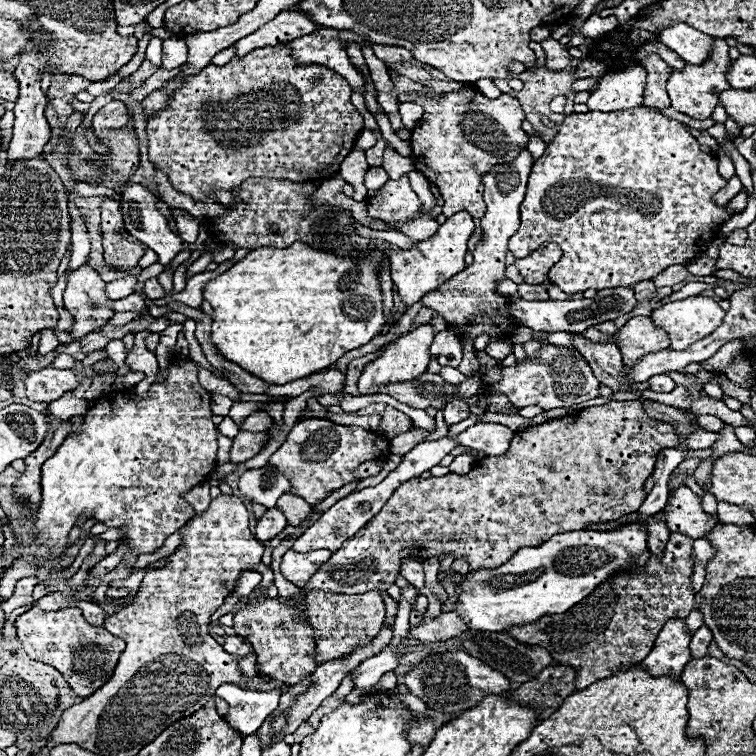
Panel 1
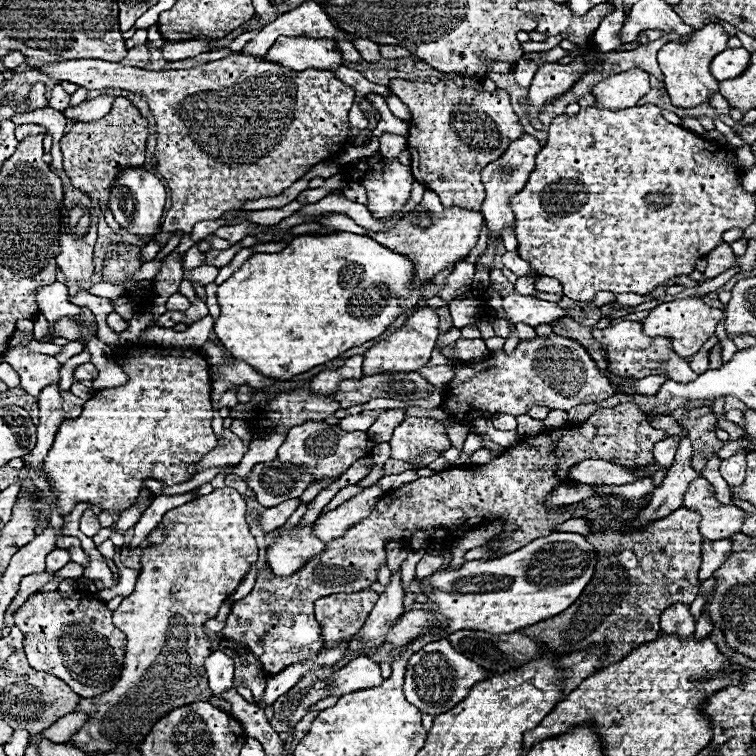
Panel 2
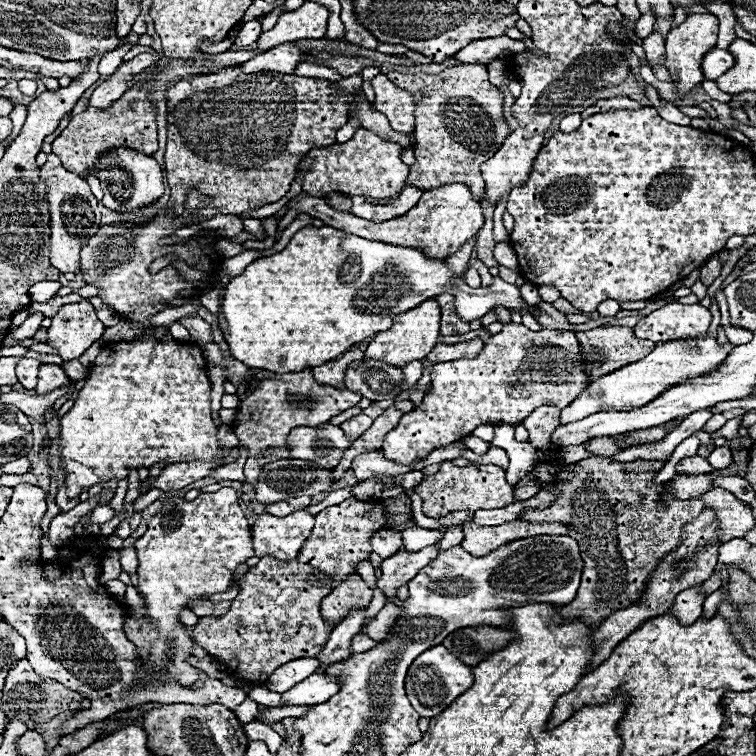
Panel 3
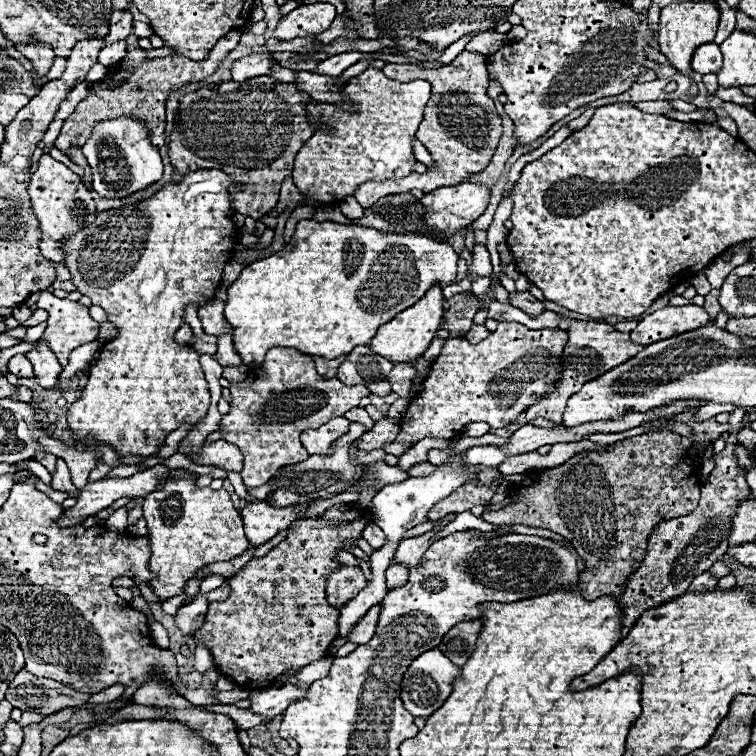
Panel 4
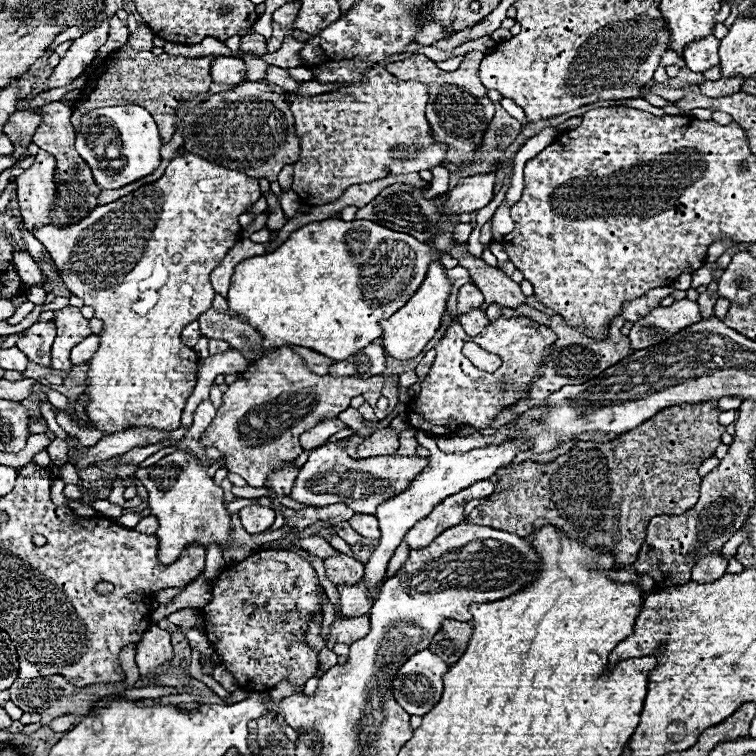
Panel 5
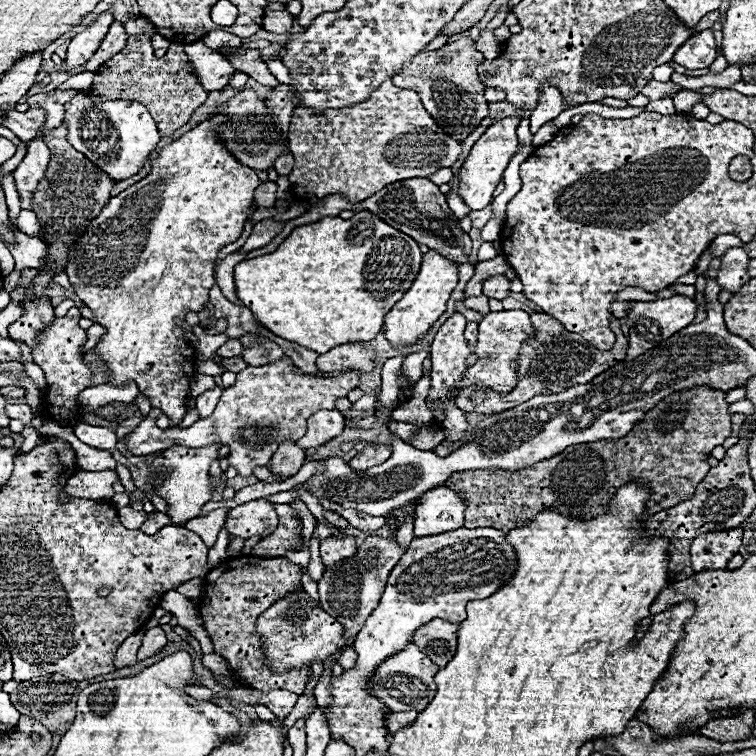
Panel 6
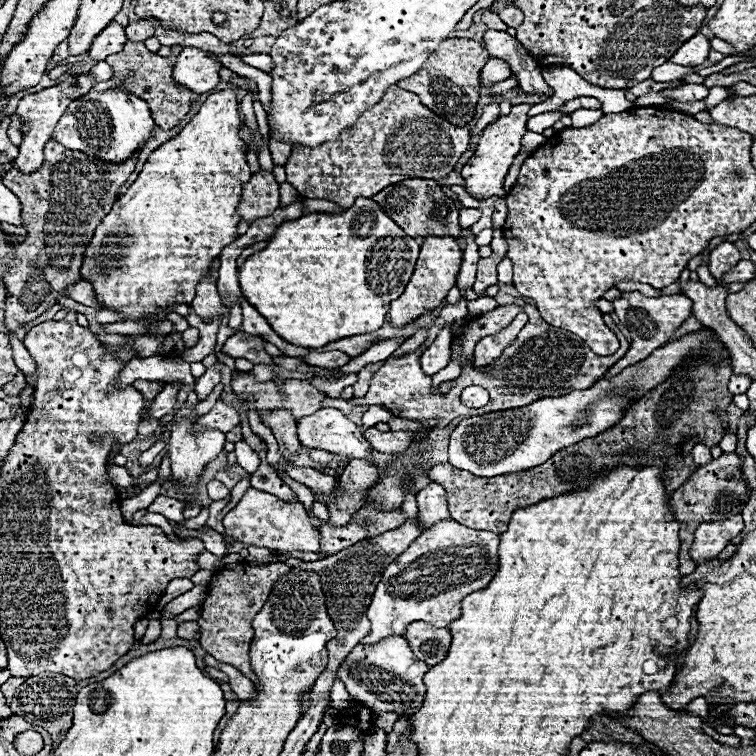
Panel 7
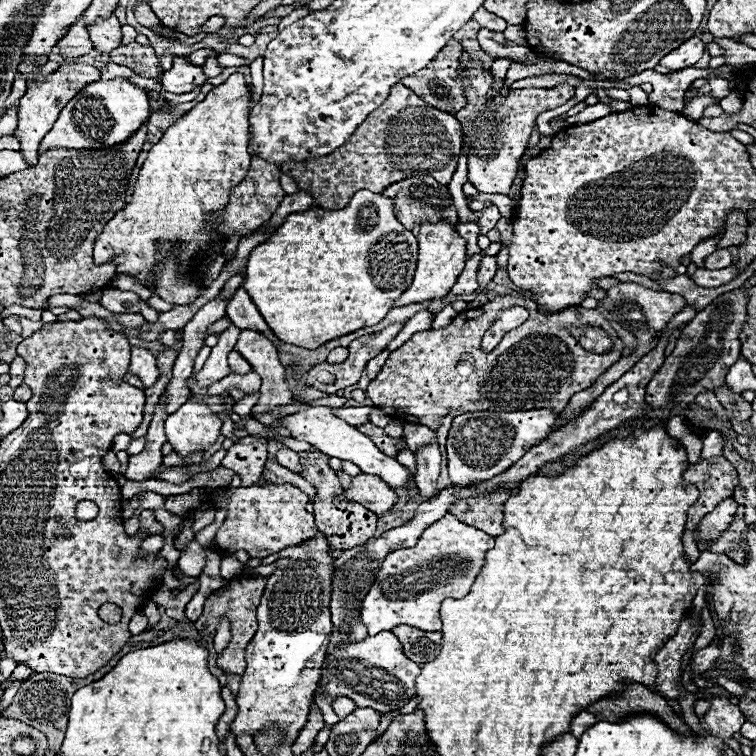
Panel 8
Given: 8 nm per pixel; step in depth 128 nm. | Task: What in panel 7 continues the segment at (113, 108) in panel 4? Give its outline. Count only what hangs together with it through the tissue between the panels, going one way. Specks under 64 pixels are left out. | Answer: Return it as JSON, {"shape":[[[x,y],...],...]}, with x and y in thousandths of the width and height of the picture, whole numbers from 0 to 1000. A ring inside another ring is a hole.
{"shape":[[[167,56],[164,66],[159,71],[148,71],[140,77],[140,82],[148,87],[148,93],[153,93],[148,101],[153,106],[151,119],[161,119],[169,124],[180,124],[183,130],[190,130],[198,140],[204,164],[214,172],[225,172],[225,169],[235,167],[262,130],[259,122],[249,119],[246,114],[235,114],[228,103],[230,82],[233,82],[238,66],[241,66],[241,61],[228,61],[228,71],[222,77],[214,77],[214,74],[198,69],[190,61],[190,56]]]}

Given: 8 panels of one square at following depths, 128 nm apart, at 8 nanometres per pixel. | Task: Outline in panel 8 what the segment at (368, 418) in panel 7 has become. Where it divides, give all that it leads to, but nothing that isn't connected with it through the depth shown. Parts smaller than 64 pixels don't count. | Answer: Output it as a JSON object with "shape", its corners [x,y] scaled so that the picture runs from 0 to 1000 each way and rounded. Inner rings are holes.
{"shape":[[[474,537],[474,540],[444,540],[442,542],[444,548],[450,548],[450,553],[466,558],[468,563],[476,563],[476,561],[484,561],[487,553],[489,553],[489,545],[492,540],[489,537]]]}

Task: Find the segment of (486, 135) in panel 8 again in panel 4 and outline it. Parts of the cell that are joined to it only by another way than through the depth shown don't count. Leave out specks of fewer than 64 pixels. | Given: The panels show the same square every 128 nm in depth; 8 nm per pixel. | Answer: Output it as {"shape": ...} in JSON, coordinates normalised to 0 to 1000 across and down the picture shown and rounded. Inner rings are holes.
{"shape":[[[611,241],[603,246],[585,246],[579,251],[571,251],[561,257],[556,265],[563,278],[561,296],[566,299],[566,304],[574,304],[579,310],[579,317],[598,315],[601,310],[606,310],[608,304],[614,304],[640,283],[646,272],[646,262],[648,262],[648,254],[627,241]]]}

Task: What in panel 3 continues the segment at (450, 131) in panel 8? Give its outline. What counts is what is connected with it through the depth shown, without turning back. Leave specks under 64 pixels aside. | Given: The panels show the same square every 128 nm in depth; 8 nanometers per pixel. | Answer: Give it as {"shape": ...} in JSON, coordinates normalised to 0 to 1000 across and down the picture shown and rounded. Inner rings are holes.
{"shape":[[[500,98],[492,106],[497,122],[495,140],[500,148],[511,151],[516,167],[529,175],[542,175],[548,169],[548,130],[542,122],[521,114],[508,98]],[[474,169],[466,185],[455,190],[442,190],[437,196],[407,201],[405,209],[413,209],[413,222],[402,228],[399,251],[413,259],[452,254],[460,259],[487,257],[497,265],[521,262],[534,251],[542,228],[542,222],[529,212],[529,201],[532,193],[526,193],[524,188],[508,188],[489,172]]]}

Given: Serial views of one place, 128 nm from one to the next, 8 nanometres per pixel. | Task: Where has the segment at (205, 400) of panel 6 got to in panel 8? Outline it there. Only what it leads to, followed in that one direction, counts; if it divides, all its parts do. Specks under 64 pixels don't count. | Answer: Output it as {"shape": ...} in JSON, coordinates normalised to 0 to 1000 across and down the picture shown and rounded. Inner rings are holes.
{"shape":[[[304,431],[302,437],[294,439],[294,444],[288,447],[288,455],[280,460],[270,487],[262,495],[257,495],[265,513],[275,513],[278,508],[294,503],[296,497],[302,497],[307,492],[302,484],[302,468],[307,466],[307,458],[312,455],[315,444],[317,444],[317,437],[312,431]]]}

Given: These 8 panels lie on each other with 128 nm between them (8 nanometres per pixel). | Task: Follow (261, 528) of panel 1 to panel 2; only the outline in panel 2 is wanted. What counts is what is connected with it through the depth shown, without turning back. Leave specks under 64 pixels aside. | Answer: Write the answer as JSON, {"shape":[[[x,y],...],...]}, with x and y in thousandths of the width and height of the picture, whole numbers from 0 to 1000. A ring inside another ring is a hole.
{"shape":[[[381,661],[381,664],[373,664],[370,669],[362,669],[362,672],[352,672],[344,683],[344,696],[347,696],[347,704],[354,706],[360,701],[370,698],[378,693],[381,685],[386,681],[386,677],[394,672],[397,661]]]}

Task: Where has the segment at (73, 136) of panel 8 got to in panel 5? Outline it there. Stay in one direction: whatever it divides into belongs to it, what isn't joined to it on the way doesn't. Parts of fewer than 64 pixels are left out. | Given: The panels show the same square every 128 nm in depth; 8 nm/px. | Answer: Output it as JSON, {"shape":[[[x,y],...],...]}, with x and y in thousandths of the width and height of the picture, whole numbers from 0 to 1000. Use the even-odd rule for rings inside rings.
{"shape":[[[169,138],[169,140],[143,140],[143,143],[130,143],[122,146],[119,151],[114,151],[108,156],[108,167],[106,175],[101,177],[101,198],[103,204],[116,214],[116,220],[122,222],[124,238],[130,241],[130,246],[135,251],[153,251],[153,249],[164,249],[196,230],[201,230],[209,217],[212,217],[212,177],[209,177],[209,167],[204,164],[201,153],[180,138]]]}

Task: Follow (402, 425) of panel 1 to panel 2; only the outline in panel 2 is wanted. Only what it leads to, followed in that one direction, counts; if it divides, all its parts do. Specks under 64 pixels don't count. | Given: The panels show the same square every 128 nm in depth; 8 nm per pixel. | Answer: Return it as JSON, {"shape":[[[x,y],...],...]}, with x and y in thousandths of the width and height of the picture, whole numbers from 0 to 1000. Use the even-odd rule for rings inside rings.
{"shape":[[[511,542],[508,548],[500,550],[500,556],[489,563],[487,577],[497,579],[497,585],[516,585],[521,566],[537,553],[534,542]]]}

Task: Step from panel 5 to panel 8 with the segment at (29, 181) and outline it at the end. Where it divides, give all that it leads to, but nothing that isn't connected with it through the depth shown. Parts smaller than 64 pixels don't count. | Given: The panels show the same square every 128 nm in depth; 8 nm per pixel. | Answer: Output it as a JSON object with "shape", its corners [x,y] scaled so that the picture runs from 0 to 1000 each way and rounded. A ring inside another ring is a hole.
{"shape":[[[87,85],[79,87],[66,106],[61,108],[45,108],[37,106],[37,119],[26,132],[24,140],[24,167],[19,172],[19,180],[26,185],[26,201],[32,206],[32,212],[37,214],[37,220],[45,220],[50,214],[50,196],[53,188],[58,183],[58,177],[63,177],[63,172],[69,172],[79,146],[87,140],[87,135],[93,135],[111,114],[122,111],[132,106],[132,93],[124,87],[114,87],[114,85]]]}

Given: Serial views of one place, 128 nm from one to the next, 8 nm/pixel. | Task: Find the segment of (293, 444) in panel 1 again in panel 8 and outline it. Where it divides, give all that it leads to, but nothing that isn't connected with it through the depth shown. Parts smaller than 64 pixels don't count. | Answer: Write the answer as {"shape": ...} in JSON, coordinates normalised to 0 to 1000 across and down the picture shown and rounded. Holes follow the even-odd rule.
{"shape":[[[431,537],[407,540],[405,545],[384,548],[376,558],[378,558],[378,566],[386,571],[386,579],[402,582],[402,585],[413,587],[415,593],[421,593],[423,598],[429,598],[429,601],[434,601],[434,603],[442,603],[442,606],[450,606],[450,608],[463,608],[463,611],[468,611],[479,624],[503,630],[503,632],[505,632],[513,643],[519,643],[519,646],[534,643],[534,640],[542,635],[540,619],[534,619],[532,614],[526,614],[521,606],[505,601],[487,577],[481,577],[479,571],[474,571],[471,563],[450,556],[450,553],[439,545],[439,540],[431,540]]]}

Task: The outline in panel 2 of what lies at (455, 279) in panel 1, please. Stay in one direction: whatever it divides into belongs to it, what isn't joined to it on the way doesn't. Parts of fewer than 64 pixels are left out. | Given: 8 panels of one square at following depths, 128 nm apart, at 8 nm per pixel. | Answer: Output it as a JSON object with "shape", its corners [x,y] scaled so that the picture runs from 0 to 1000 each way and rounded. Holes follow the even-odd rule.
{"shape":[[[693,177],[693,180],[688,180],[685,185],[680,185],[680,188],[675,190],[672,201],[669,201],[661,212],[646,217],[646,220],[638,225],[638,241],[640,241],[640,246],[643,246],[643,265],[640,265],[640,270],[638,270],[638,286],[640,286],[640,296],[643,296],[646,304],[648,304],[651,323],[643,328],[643,333],[640,333],[638,339],[632,339],[630,352],[638,352],[638,354],[646,357],[646,360],[651,357],[653,339],[656,339],[656,325],[653,325],[653,320],[661,317],[664,304],[667,304],[669,299],[680,302],[680,283],[677,283],[677,275],[675,275],[675,262],[677,262],[680,257],[685,257],[685,254],[696,246],[698,230],[706,225],[706,209],[709,209],[709,204],[712,204],[714,198],[717,198],[714,188],[712,188],[706,180]]]}

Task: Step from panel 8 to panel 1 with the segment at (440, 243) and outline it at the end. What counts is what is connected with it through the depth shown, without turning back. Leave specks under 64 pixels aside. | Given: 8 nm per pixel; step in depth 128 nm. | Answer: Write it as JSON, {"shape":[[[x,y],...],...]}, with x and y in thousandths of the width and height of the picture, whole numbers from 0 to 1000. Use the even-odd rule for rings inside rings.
{"shape":[[[558,429],[556,434],[545,437],[542,442],[529,444],[526,452],[521,452],[521,455],[513,458],[513,460],[508,460],[505,468],[503,468],[497,476],[492,476],[492,479],[481,487],[481,492],[479,492],[476,503],[474,503],[474,516],[476,516],[476,521],[481,521],[481,524],[500,521],[500,513],[503,513],[503,511],[524,508],[524,505],[542,505],[542,503],[548,503],[548,500],[556,500],[556,497],[563,492],[566,479],[569,479],[566,460],[569,460],[571,450],[574,450],[574,439],[571,439],[571,431],[569,431],[569,429]]]}

